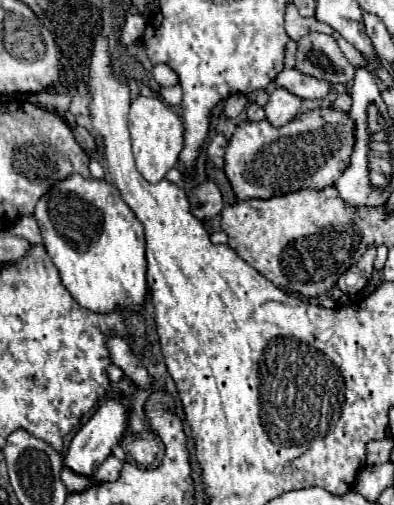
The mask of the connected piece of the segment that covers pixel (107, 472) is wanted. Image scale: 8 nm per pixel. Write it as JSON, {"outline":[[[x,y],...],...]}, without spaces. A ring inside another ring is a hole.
{"outline":[[[110,455],[96,471],[94,481],[116,481],[120,477],[120,469],[122,469],[122,461],[116,459],[114,455]]]}

